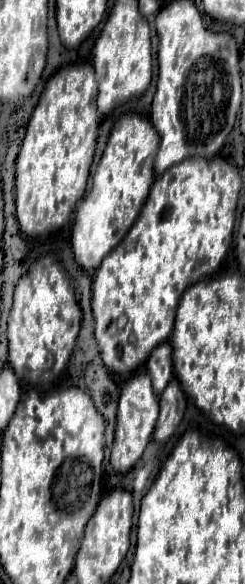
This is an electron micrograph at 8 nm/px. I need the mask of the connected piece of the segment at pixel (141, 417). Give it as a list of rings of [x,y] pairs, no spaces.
[[[136,373],[122,385],[122,393],[118,401],[118,423],[116,423],[116,435],[114,435],[112,455],[110,455],[110,463],[118,473],[122,475],[128,473],[136,465],[136,461],[142,457],[152,437],[156,419],[158,419],[158,397],[154,395],[150,377],[148,373]]]

